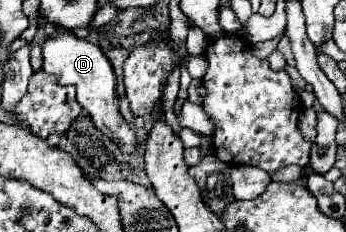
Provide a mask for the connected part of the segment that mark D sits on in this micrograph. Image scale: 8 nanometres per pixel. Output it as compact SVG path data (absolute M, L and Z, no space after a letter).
M56 28L56 30L60 30L60 32L42 46L42 54L44 54L44 68L42 70L48 72L48 74L60 76L60 84L76 86L78 104L84 110L88 110L94 126L104 136L108 136L112 142L116 142L116 146L124 154L136 152L136 148L138 148L136 132L132 130L132 126L120 114L118 94L116 94L116 76L114 76L114 70L112 70L108 58L104 56L104 52L100 50L98 44L76 38L74 34L70 34L64 28Z

